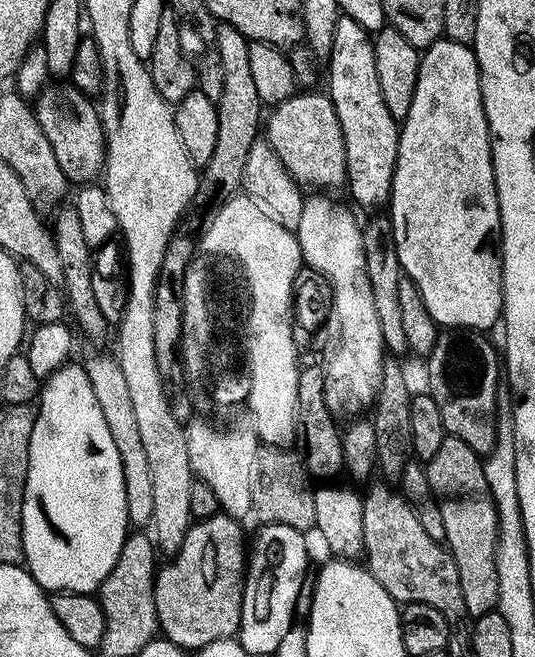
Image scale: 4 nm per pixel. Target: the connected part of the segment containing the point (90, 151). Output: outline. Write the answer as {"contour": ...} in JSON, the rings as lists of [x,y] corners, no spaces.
{"contour":[[[48,82],[34,100],[34,111],[42,126],[42,134],[46,134],[50,141],[54,158],[58,158],[58,166],[62,166],[62,174],[66,174],[69,182],[76,186],[87,185],[103,173],[108,153],[99,107],[88,100],[91,99],[70,82]]]}

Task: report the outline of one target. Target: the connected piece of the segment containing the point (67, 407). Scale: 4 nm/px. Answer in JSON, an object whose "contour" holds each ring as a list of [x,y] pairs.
{"contour":[[[69,362],[43,381],[38,397],[36,421],[34,422],[34,430],[30,434],[30,446],[28,447],[28,473],[26,474],[24,501],[22,502],[23,563],[26,565],[29,574],[35,578],[38,586],[43,588],[45,593],[86,592],[92,594],[99,589],[100,583],[114,570],[114,566],[122,554],[124,540],[129,535],[126,486],[122,478],[122,462],[118,458],[118,450],[114,447],[114,438],[110,438],[106,418],[102,418],[102,406],[98,406],[98,398],[94,398],[94,390],[90,386],[90,378],[86,374],[86,370],[79,363]]]}

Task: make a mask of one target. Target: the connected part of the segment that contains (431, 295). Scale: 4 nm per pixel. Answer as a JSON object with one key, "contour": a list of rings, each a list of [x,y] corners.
{"contour":[[[441,38],[435,40],[430,47],[423,49],[418,70],[418,82],[414,90],[414,102],[410,106],[410,114],[403,120],[400,129],[400,145],[392,183],[390,215],[400,271],[407,279],[414,282],[418,294],[422,294],[422,302],[426,302],[426,310],[430,310],[430,318],[434,318],[436,325],[444,330],[489,330],[488,328],[494,327],[495,324],[497,327],[504,311],[504,270],[502,256],[498,251],[500,203],[496,193],[496,179],[492,165],[492,143],[488,137],[488,123],[482,106],[480,67],[476,61],[475,51],[467,44],[459,44],[447,38]]]}

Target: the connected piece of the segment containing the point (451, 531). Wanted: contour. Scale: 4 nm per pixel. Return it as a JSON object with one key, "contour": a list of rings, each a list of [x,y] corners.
{"contour":[[[445,435],[438,454],[427,460],[426,467],[432,492],[440,501],[442,526],[446,530],[443,543],[458,566],[463,601],[473,618],[481,616],[493,611],[498,602],[496,540],[500,536],[498,510],[490,486],[486,486],[484,461],[462,438]]]}

